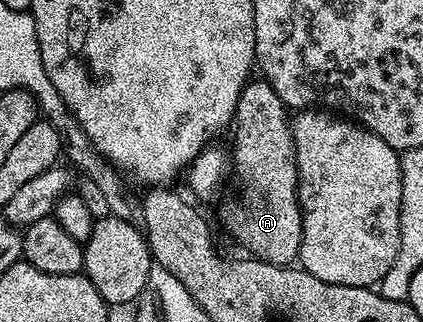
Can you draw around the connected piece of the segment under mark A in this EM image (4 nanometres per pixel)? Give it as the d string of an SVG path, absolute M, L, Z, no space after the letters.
M263 78L249 79L244 85L242 94L238 98L238 106L236 107L236 115L234 117L234 129L236 128L236 141L232 144L232 152L230 148L230 168L240 175L240 201L229 210L224 216L224 224L232 231L232 236L240 244L245 244L249 248L251 255L258 260L264 260L267 264L282 264L292 266L297 263L300 255L300 243L304 237L304 218L300 211L300 201L298 199L298 181L296 179L296 147L294 146L294 138L292 137L292 126L290 123L290 109L288 105L282 102L282 98L278 98L278 94L274 90L274 86L270 86L267 80Z

